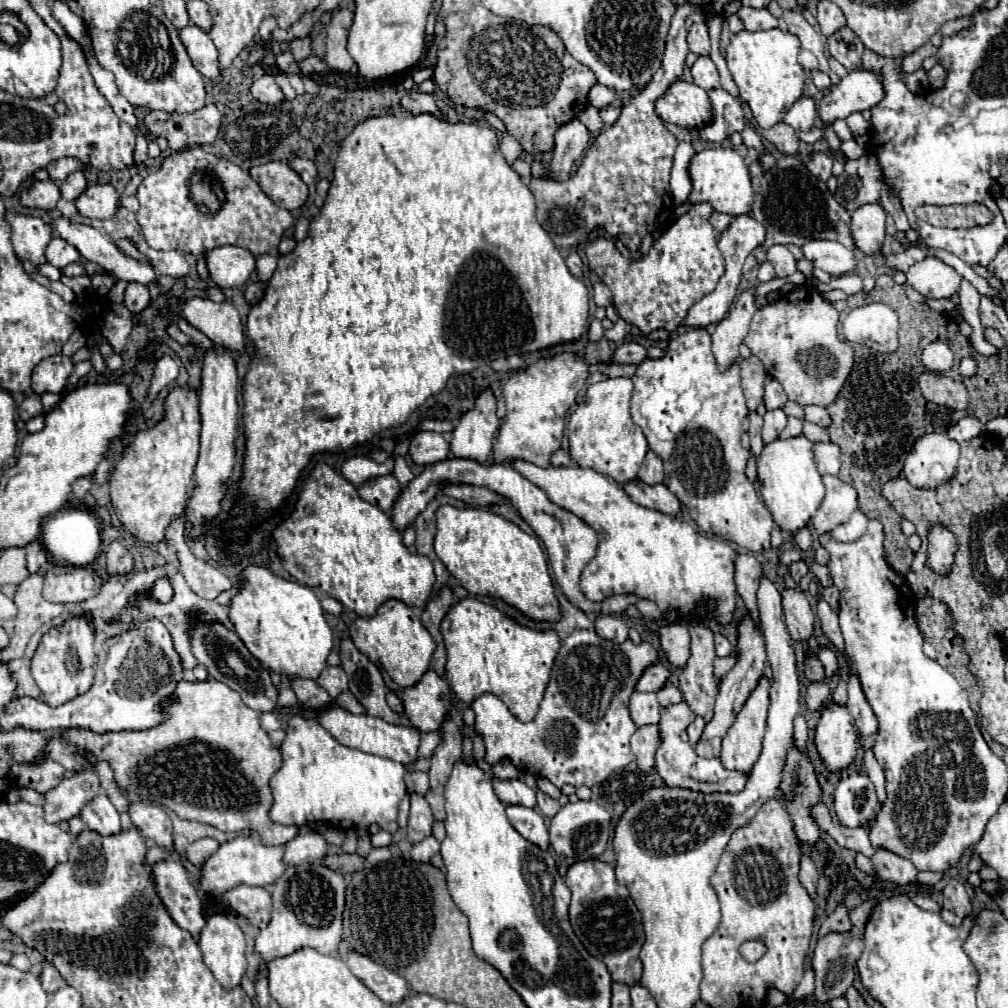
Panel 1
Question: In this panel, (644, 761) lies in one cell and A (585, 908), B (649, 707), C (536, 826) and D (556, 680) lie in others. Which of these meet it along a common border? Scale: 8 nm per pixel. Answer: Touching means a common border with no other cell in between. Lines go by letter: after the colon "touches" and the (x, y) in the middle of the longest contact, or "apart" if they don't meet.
A: apart
B: touches (647, 724)
C: apart
D: touches (630, 746)

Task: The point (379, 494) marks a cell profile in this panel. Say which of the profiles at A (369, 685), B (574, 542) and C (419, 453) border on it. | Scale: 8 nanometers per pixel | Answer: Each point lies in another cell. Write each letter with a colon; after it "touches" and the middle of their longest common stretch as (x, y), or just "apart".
A: apart
B: touches (395, 499)
C: apart

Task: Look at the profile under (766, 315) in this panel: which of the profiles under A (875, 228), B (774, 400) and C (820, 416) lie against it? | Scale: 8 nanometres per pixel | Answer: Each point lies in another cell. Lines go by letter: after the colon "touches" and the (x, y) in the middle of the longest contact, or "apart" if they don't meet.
A: apart
B: touches (779, 384)
C: touches (815, 404)

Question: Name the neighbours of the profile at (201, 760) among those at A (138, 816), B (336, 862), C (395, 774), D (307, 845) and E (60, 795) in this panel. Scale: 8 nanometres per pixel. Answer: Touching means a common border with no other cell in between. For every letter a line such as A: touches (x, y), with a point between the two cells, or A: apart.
A: touches (152, 802)
B: apart
C: touches (272, 794)
D: touches (292, 838)
E: touches (54, 786)

